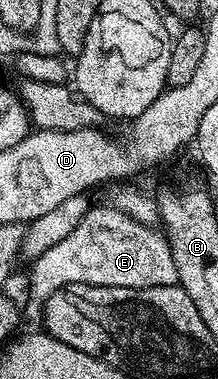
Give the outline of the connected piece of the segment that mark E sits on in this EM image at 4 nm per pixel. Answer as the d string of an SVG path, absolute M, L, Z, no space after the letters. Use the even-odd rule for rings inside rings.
M107 206L107 208L90 207L72 233L67 234L61 242L57 242L55 246L51 246L49 250L45 250L35 261L32 261L28 276L30 278L30 290L27 302L23 306L23 312L26 319L28 316L29 319L35 321L42 317L43 302L66 284L137 289L178 283L176 263L172 260L171 247L168 246L166 237L156 229L138 223L125 213L117 211L114 206Z

